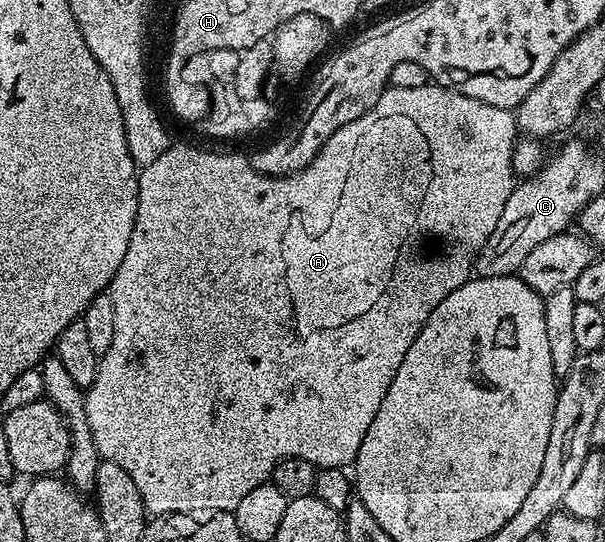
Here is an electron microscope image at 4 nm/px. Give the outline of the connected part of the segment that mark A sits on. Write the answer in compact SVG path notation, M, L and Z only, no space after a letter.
M428 83L424 87L400 87L399 89L387 87L380 95L376 107L360 119L352 119L352 123L341 125L333 135L324 143L324 147L308 163L308 167L301 169L299 173L290 173L286 177L265 177L260 171L256 171L250 165L249 156L241 157L238 153L209 153L206 149L197 149L194 145L171 144L170 148L160 155L153 163L141 166L138 174L138 210L136 211L136 223L132 227L132 239L128 243L128 255L124 255L124 263L120 263L120 271L110 281L108 290L112 299L112 307L116 310L112 334L112 344L108 351L100 354L96 379L92 379L86 395L86 418L88 427L92 431L92 443L96 443L96 451L101 460L108 463L116 463L116 467L124 467L128 475L132 475L132 483L136 483L136 491L140 491L140 499L144 503L147 514L165 515L168 513L193 513L201 515L216 509L228 509L233 511L248 495L248 491L267 484L271 480L273 471L284 459L308 459L318 469L346 469L353 466L356 455L360 451L360 443L364 443L364 435L368 431L372 419L376 419L376 411L380 411L380 403L384 403L384 395L388 395L388 387L392 379L396 379L396 371L400 363L404 363L404 355L408 355L408 347L416 343L416 335L428 323L428 315L456 291L464 282L471 280L474 261L482 252L482 244L492 235L496 228L496 222L504 211L504 204L508 203L508 196L512 195L516 184L514 168L514 147L516 144L516 117L509 109L492 107L480 99L472 99L455 89L447 89L441 83Z

